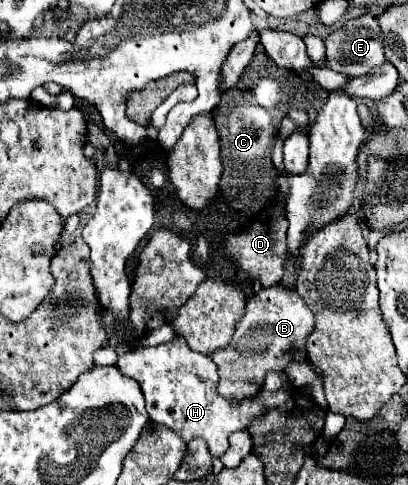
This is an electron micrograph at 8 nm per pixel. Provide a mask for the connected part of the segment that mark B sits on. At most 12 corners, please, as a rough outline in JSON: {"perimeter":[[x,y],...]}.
{"perimeter":[[293,289],[247,301],[209,355],[217,393],[241,403],[267,371],[307,361],[313,313]]}

